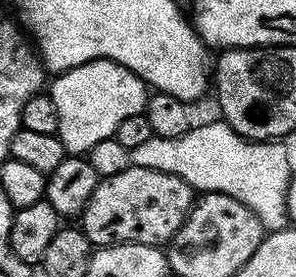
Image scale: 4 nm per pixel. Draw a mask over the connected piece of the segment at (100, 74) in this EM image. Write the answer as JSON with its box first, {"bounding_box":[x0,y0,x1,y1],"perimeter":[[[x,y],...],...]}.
{"bounding_box":[51,58,147,156],"perimeter":[[[105,58],[76,66],[74,70],[67,70],[64,74],[58,74],[52,79],[52,82],[51,93],[55,100],[55,112],[59,112],[59,128],[56,135],[65,145],[66,151],[73,156],[88,155],[91,147],[99,144],[99,140],[114,137],[119,124],[123,124],[123,120],[127,120],[127,116],[142,113],[147,101],[147,87],[141,81],[141,77],[135,72],[131,72],[126,66],[120,66],[117,62],[108,62]]]}

